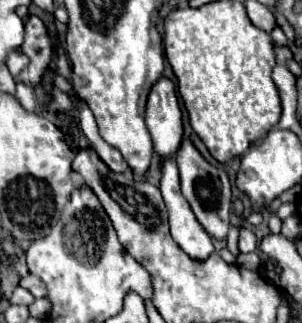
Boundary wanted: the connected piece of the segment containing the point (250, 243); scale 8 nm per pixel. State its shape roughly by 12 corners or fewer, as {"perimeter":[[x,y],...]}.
{"perimeter":[[240,228],[240,252],[254,252],[258,246],[254,232]]}

